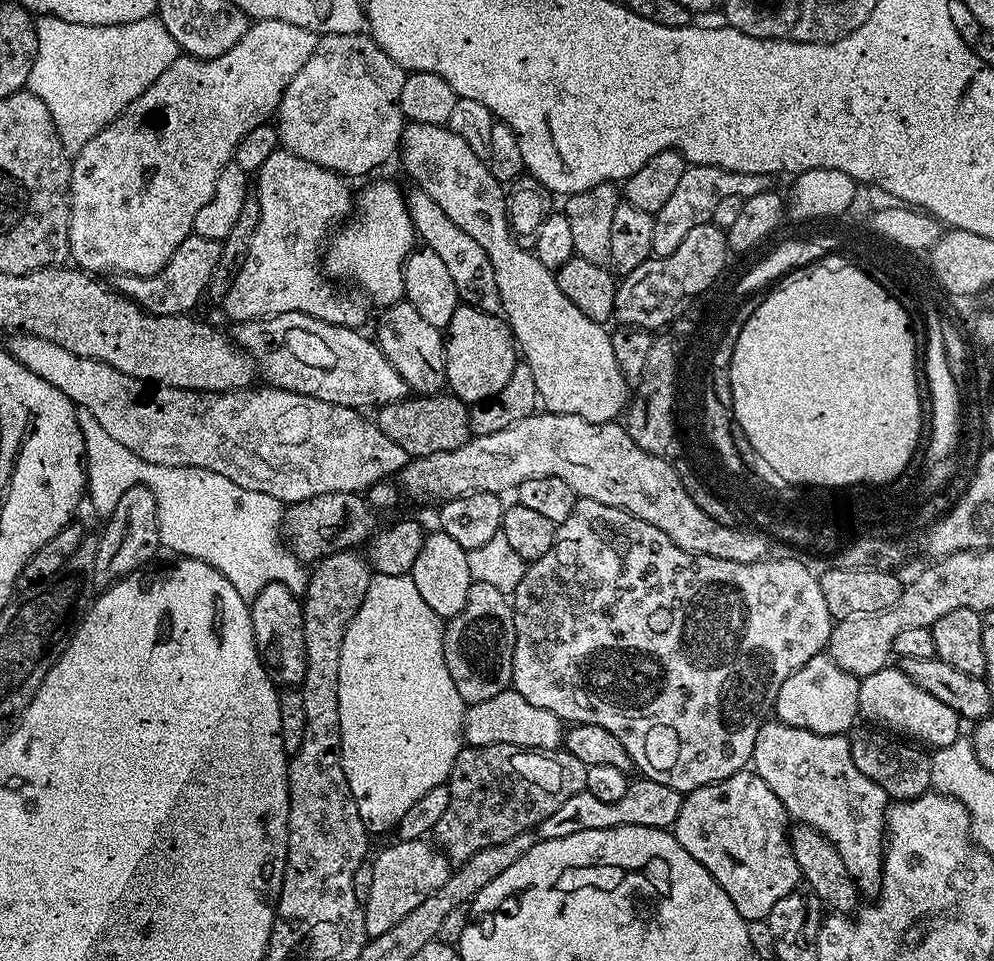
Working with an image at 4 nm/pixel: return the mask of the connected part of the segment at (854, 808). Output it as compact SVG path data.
M769 719L758 730L750 761L757 776L778 794L778 802L787 810L793 821L808 824L818 830L838 850L846 870L855 880L861 893L875 893L880 887L880 874L884 870L884 845L886 843L886 813L890 807L890 797L878 782L870 782L858 766L854 766L854 754L850 754L847 735L831 736L814 734L798 726L786 726L781 720Z

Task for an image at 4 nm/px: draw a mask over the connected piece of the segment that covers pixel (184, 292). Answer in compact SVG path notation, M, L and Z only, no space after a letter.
M190 235L174 250L170 262L158 270L153 276L126 276L117 275L114 281L116 291L127 296L129 300L139 304L144 311L155 316L178 316L193 311L192 307L200 300L200 295L209 291L212 275L221 250L221 241Z

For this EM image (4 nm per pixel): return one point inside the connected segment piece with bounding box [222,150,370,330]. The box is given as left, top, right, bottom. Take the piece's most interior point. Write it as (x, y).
(282, 273)

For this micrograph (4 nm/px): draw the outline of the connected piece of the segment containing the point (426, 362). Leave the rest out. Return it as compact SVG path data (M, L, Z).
M407 302L392 304L379 313L380 321L376 324L374 339L380 345L382 354L402 374L409 393L418 396L434 396L445 391L448 379L446 378L446 350L445 337L441 329L430 326L414 306Z

